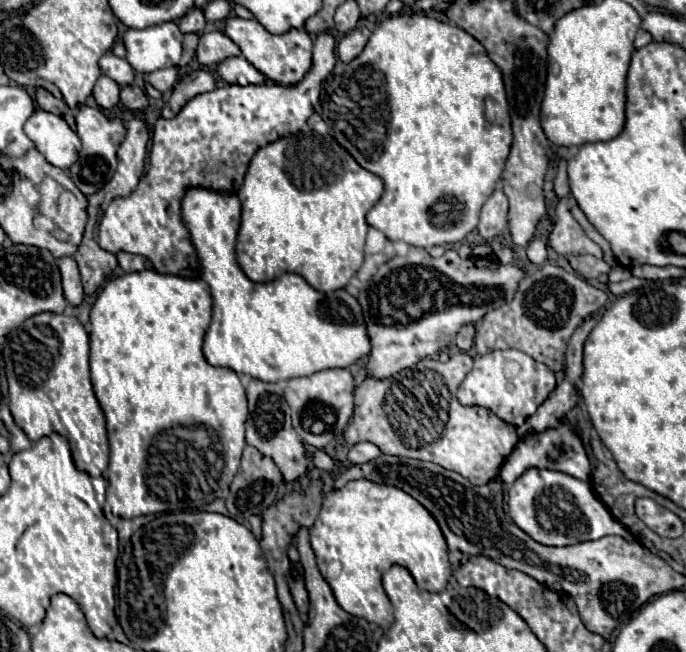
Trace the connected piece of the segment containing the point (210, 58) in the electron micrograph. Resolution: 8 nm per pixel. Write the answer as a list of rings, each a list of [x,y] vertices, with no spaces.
[[[210,31],[200,37],[196,55],[202,65],[214,65],[214,63],[222,63],[228,57],[242,55],[242,51],[228,35],[220,33],[220,31]]]

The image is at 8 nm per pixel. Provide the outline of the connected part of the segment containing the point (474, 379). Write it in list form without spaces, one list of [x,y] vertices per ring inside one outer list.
[[[498,349],[488,355],[474,355],[474,367],[458,387],[458,399],[464,405],[480,405],[496,413],[510,425],[520,425],[528,415],[533,415],[538,405],[556,387],[554,373],[544,365],[534,361],[530,355],[518,349]]]

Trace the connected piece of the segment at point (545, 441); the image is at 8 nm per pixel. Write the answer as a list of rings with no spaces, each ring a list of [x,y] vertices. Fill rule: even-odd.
[[[562,423],[556,429],[548,429],[544,433],[538,435],[530,435],[526,439],[520,439],[518,445],[514,447],[514,451],[508,455],[508,459],[504,461],[504,467],[500,469],[500,477],[504,483],[512,485],[524,471],[528,471],[530,467],[538,467],[538,469],[554,469],[554,471],[562,471],[568,473],[576,479],[588,481],[590,479],[590,461],[588,455],[584,451],[584,445],[580,441],[580,437],[566,425]]]

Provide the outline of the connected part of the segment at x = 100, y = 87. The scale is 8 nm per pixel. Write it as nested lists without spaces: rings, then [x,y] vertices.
[[[102,75],[102,77],[98,77],[92,95],[94,95],[96,103],[98,103],[102,109],[110,109],[110,107],[118,105],[118,101],[120,101],[120,97],[118,97],[118,95],[120,95],[120,87],[118,87],[116,81],[112,81],[112,79],[108,79],[106,75]]]

